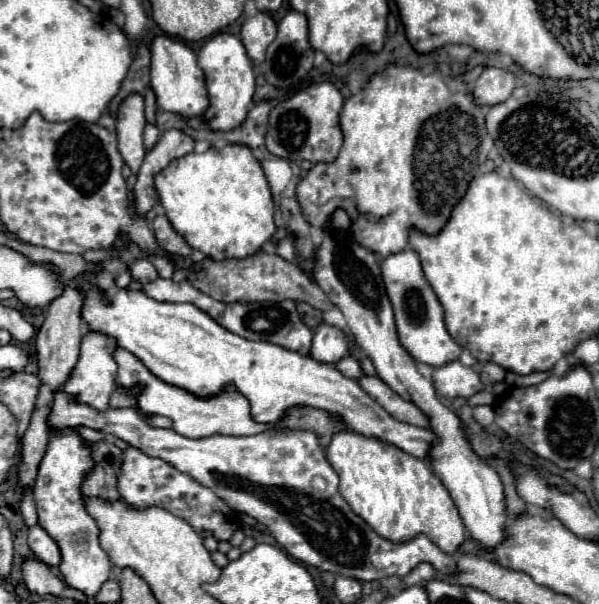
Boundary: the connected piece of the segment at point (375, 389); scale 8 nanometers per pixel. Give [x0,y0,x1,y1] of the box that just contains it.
[358,375,428,427]

